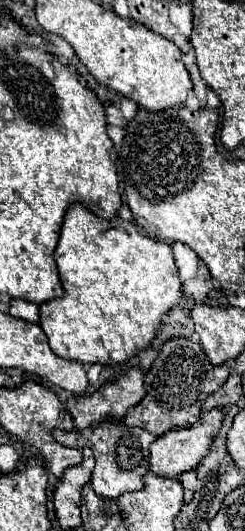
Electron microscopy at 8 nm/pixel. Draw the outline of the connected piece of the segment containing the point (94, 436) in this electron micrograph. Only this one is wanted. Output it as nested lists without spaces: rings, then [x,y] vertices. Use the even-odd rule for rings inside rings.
[[[107,419],[107,423],[95,423],[95,427],[87,427],[83,431],[71,429],[55,429],[55,439],[61,441],[67,447],[89,447],[95,455],[95,469],[91,475],[91,485],[99,497],[117,499],[119,495],[127,491],[139,491],[143,487],[143,475],[149,471],[149,445],[157,439],[157,435],[141,429],[141,427],[129,427],[123,421]]]

